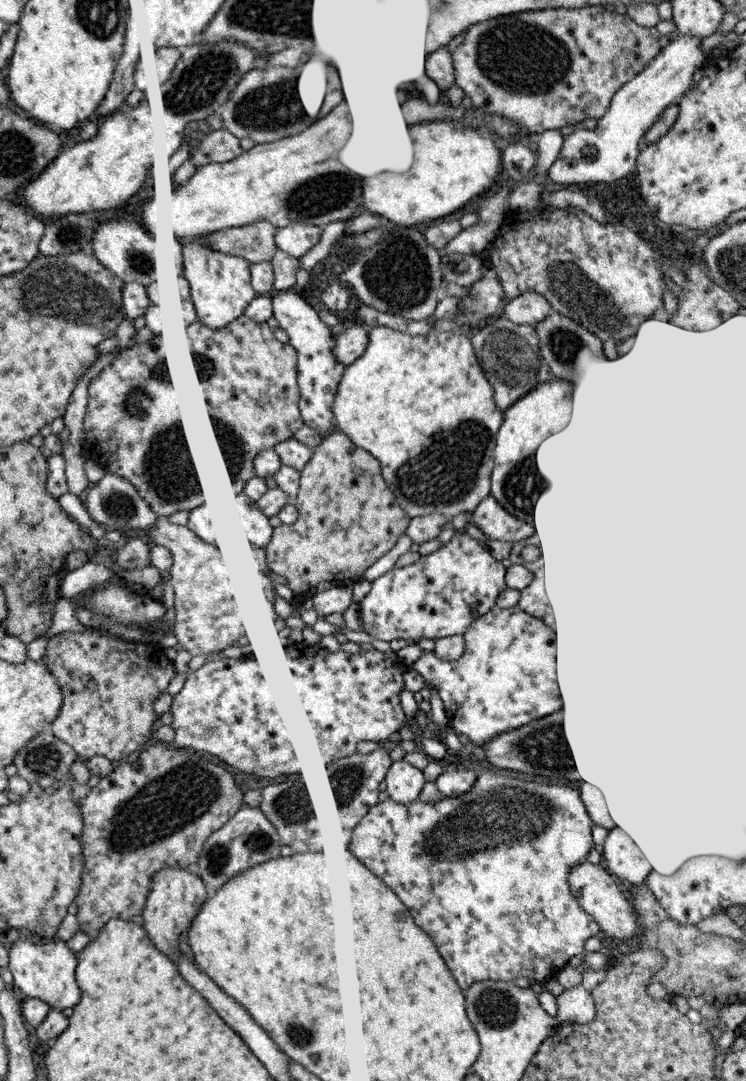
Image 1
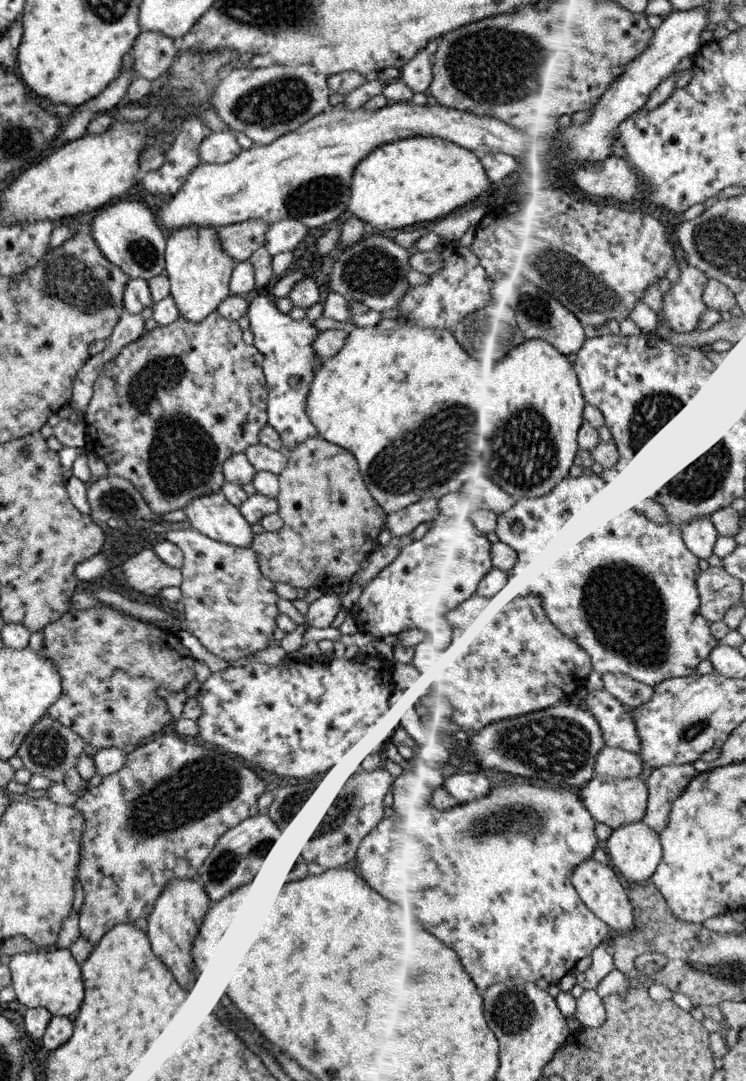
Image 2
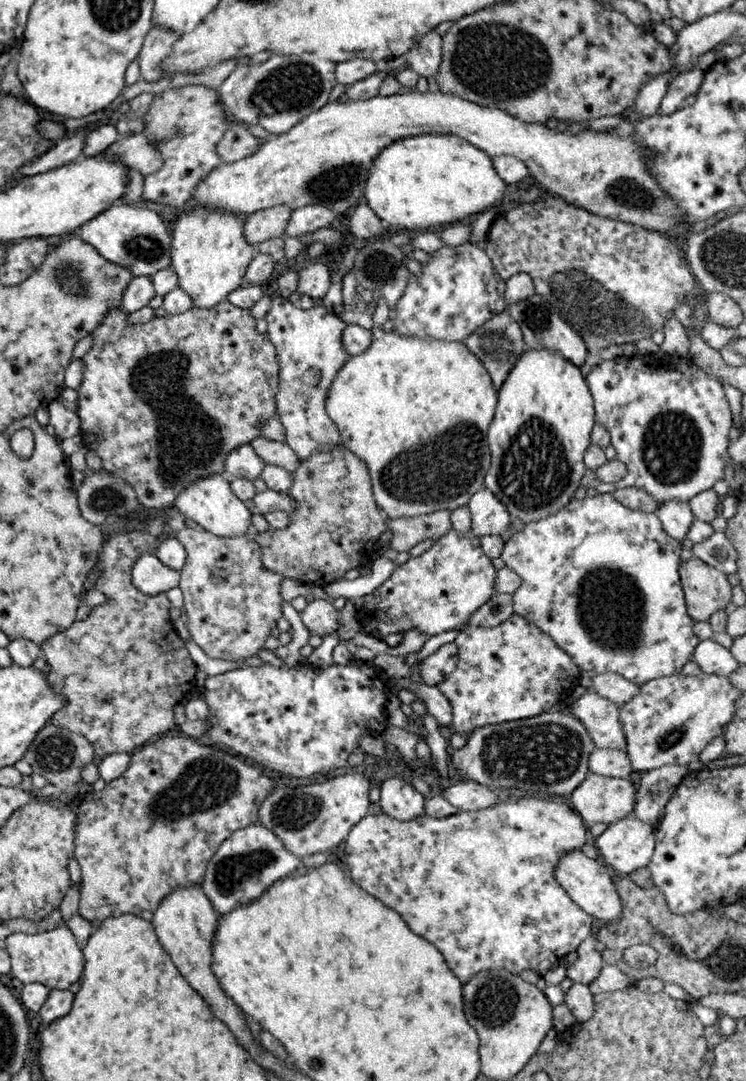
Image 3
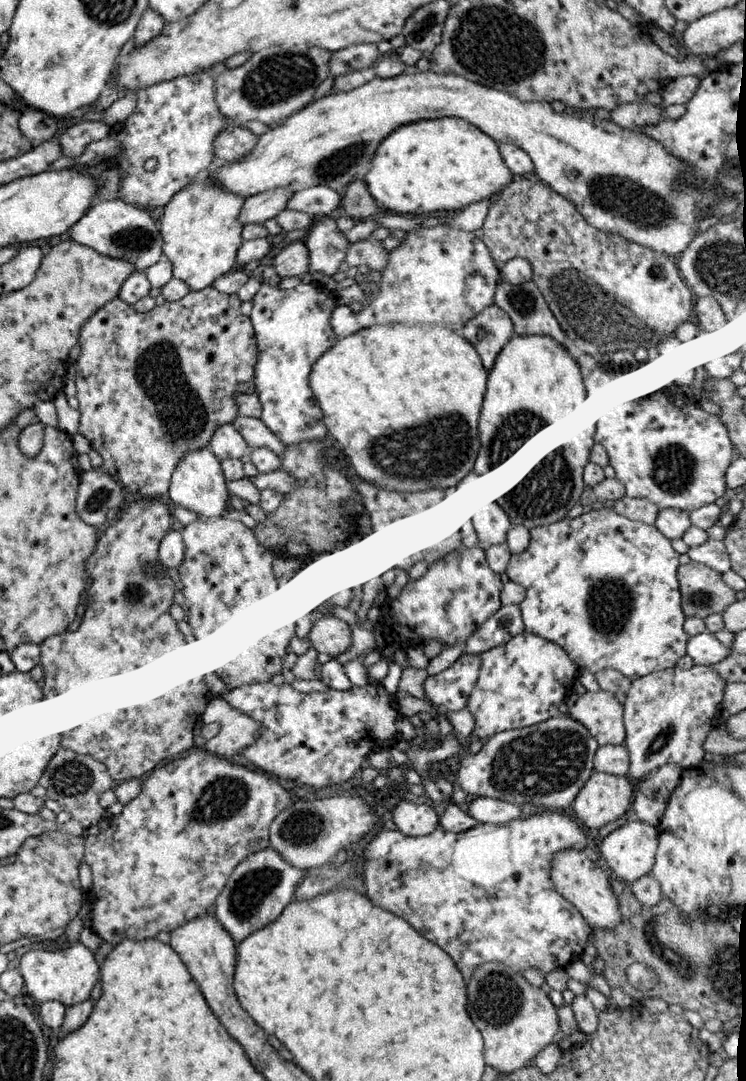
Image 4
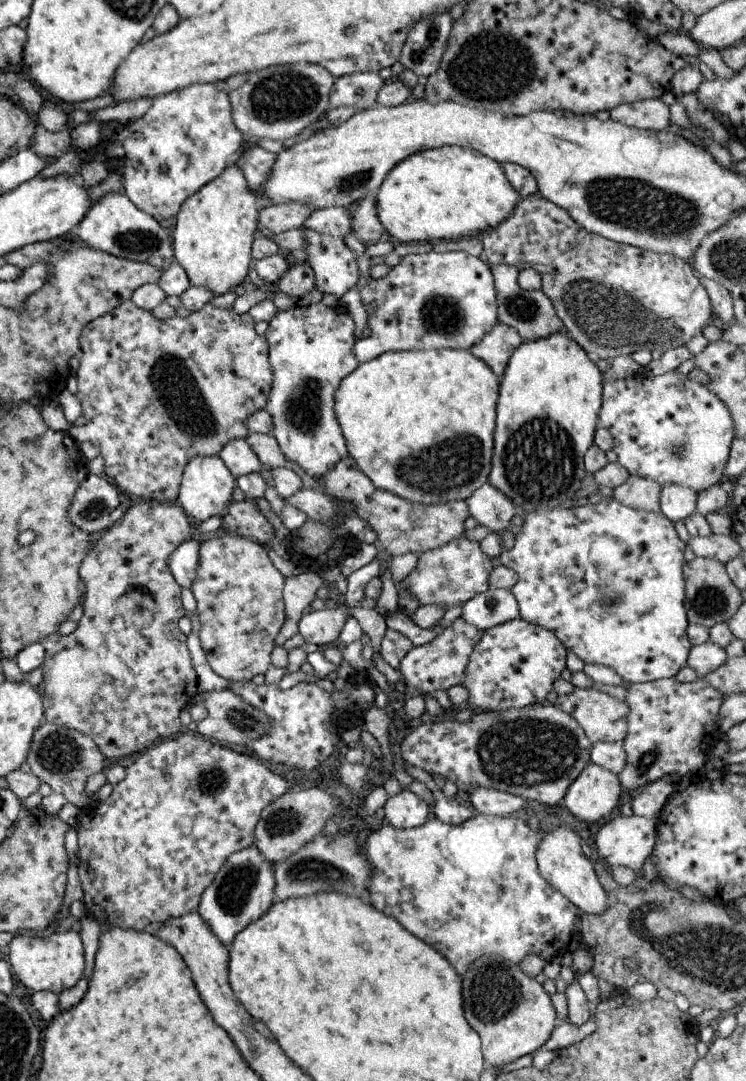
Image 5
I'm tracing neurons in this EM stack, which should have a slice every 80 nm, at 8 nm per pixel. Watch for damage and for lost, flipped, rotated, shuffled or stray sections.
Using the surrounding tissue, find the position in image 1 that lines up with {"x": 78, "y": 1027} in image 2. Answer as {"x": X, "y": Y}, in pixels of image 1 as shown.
{"x": 75, "y": 1017}

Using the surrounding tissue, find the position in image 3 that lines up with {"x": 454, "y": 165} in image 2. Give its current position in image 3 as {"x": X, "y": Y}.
{"x": 462, "y": 161}

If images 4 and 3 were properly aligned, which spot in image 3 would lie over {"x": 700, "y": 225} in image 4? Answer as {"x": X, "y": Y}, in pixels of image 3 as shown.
{"x": 708, "y": 218}

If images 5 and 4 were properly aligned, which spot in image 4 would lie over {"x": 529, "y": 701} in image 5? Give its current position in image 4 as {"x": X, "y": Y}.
{"x": 538, "y": 714}

